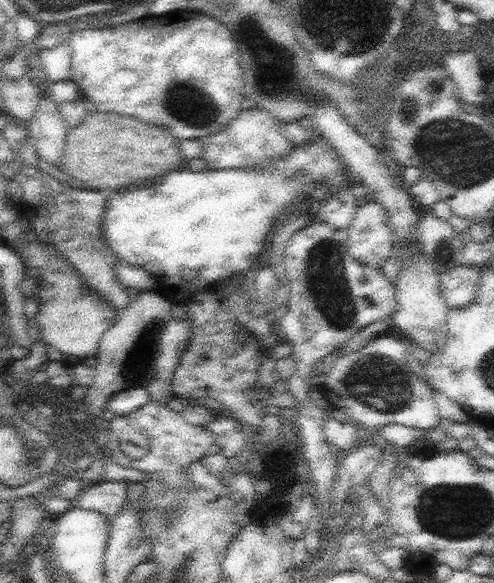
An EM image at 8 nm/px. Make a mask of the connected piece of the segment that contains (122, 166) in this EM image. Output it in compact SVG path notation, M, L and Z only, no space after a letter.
M98 110L95 113L89 112L80 126L69 131L63 160L58 169L78 181L84 181L92 189L104 189L104 187L120 189L120 187L128 187L132 183L144 185L144 181L146 181L146 185L158 183L158 181L162 181L162 177L166 177L166 173L182 170L184 163L190 162L182 153L181 139L168 133L168 129L148 125L144 121L138 121L137 117L128 117L114 112L104 113Z

